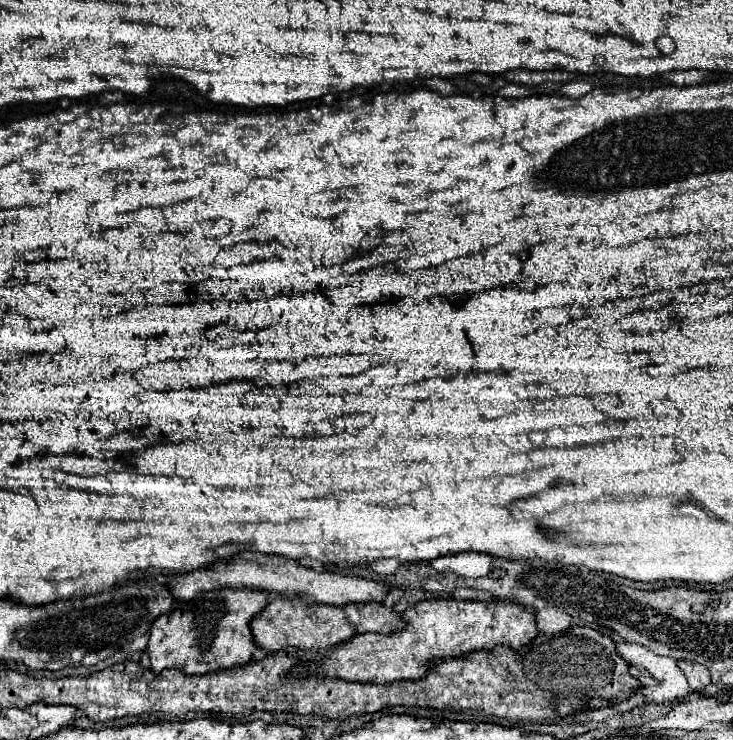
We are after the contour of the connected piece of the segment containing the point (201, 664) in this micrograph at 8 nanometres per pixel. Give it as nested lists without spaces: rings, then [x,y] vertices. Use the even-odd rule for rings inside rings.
[[[225,587],[225,589],[217,589],[217,591],[211,591],[205,595],[199,595],[193,601],[179,603],[173,611],[169,611],[167,615],[161,615],[151,625],[149,643],[145,647],[145,651],[149,653],[149,659],[151,659],[151,671],[161,673],[163,669],[173,667],[173,669],[183,669],[183,673],[187,673],[187,675],[205,675],[211,671],[231,669],[231,667],[249,663],[251,655],[257,649],[251,629],[249,629],[249,621],[253,619],[253,615],[257,615],[267,605],[267,599],[269,599],[269,595],[265,591]]]

